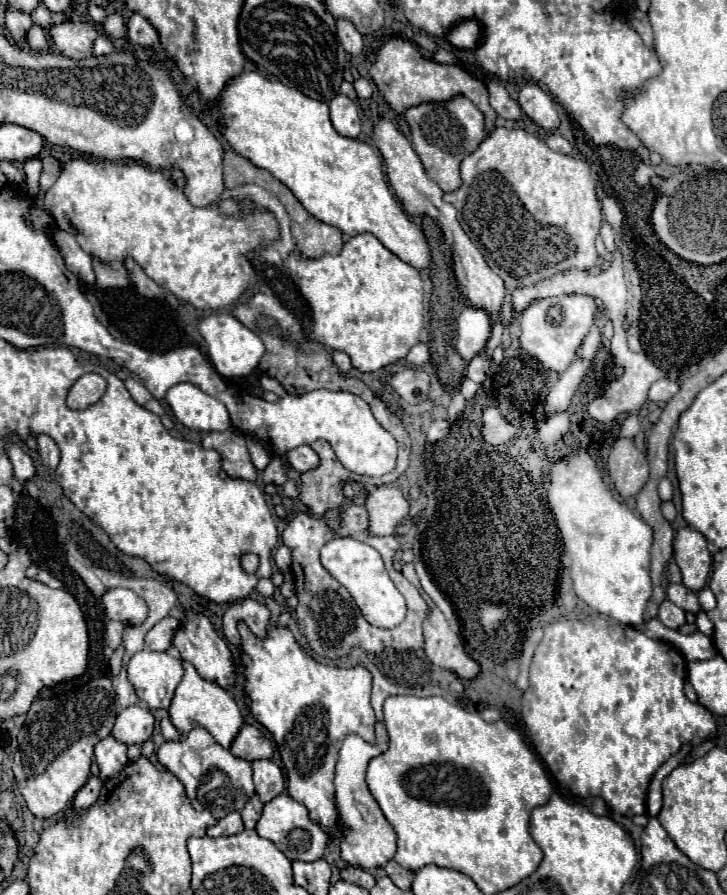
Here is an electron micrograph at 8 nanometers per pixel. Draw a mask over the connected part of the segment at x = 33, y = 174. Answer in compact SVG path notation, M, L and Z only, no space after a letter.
M32 160L32 162L24 163L24 174L26 174L26 186L28 186L28 194L36 196L38 194L38 178L42 172L42 164L40 160Z

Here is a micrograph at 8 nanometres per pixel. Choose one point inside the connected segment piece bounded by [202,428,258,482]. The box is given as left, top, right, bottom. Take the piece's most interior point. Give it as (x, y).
(230, 444)

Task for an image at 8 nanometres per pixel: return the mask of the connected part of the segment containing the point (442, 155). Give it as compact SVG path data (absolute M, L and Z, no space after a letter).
M462 94L446 102L424 102L404 112L410 126L410 138L416 154L422 160L426 174L444 190L452 192L460 188L460 162L474 152L486 138L484 114Z

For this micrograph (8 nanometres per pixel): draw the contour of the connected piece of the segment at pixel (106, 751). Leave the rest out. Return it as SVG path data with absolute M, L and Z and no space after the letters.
M108 736L96 744L94 758L100 766L100 778L114 778L116 774L120 774L120 770L128 762L126 750L128 748L120 742L116 742L112 736Z

